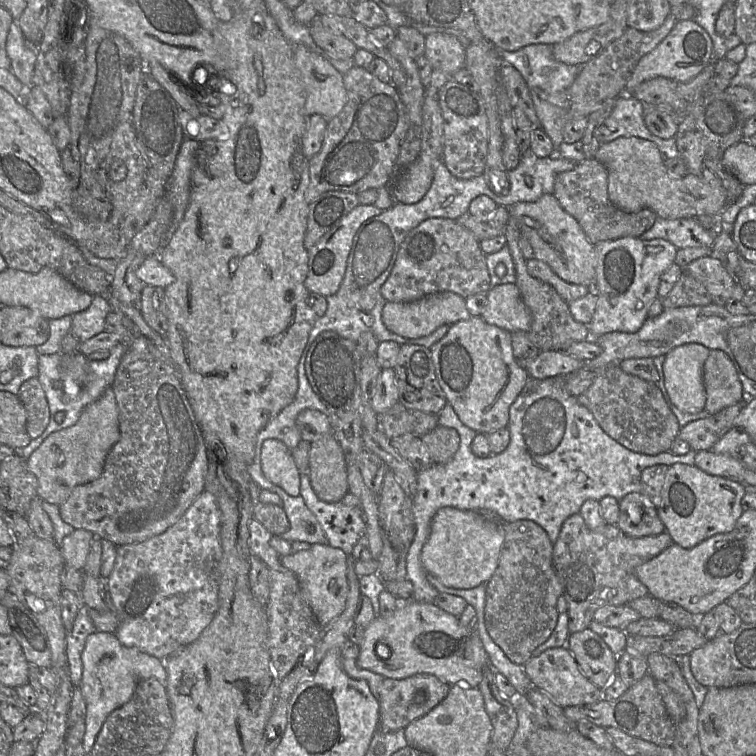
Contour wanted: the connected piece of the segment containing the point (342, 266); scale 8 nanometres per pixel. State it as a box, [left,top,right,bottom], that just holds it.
[304,204,385,297]

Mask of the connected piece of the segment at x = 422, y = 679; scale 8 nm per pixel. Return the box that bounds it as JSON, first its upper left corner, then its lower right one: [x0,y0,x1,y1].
[379,674,449,732]

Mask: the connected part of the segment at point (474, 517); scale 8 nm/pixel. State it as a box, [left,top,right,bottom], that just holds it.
[420,507,503,589]

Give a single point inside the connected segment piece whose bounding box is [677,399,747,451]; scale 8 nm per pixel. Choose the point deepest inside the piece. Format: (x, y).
(703, 434)

